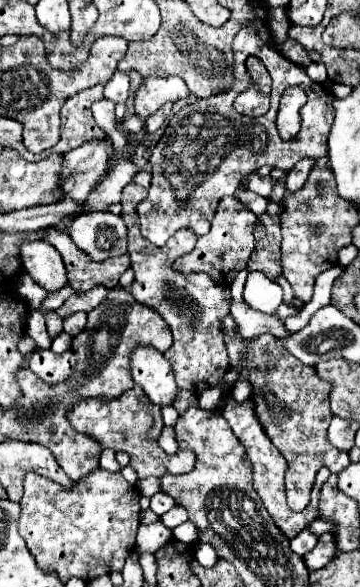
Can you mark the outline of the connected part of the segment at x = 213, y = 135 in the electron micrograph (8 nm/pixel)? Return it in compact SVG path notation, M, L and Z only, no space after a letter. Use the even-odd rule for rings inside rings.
M249 21L233 39L233 85L215 97L197 99L191 105L179 109L159 143L151 153L151 169L153 181L149 195L137 205L137 213L141 219L141 233L147 241L161 247L175 231L191 229L197 237L209 233L211 219L215 215L219 197L233 195L247 173L261 169L263 165L273 165L279 169L293 169L299 159L321 159L327 155L327 137L333 125L333 95L329 95L323 85L311 81L305 73L305 67L295 65L279 51L275 51L269 43L265 43L257 33L257 23ZM247 57L257 57L267 67L273 79L271 93L271 109L263 117L247 117L239 115L233 109L235 97L247 87L249 75L245 69ZM291 85L299 85L305 89L309 101L303 113L303 125L293 141L283 141L277 133L277 111L279 99L283 91Z

